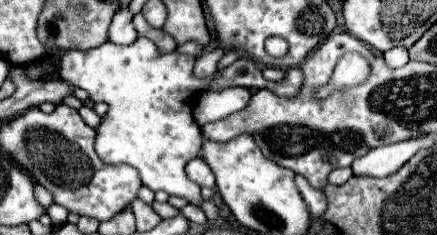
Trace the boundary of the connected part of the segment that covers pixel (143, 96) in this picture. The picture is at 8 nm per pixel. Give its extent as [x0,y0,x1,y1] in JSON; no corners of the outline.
[56,36,222,204]

